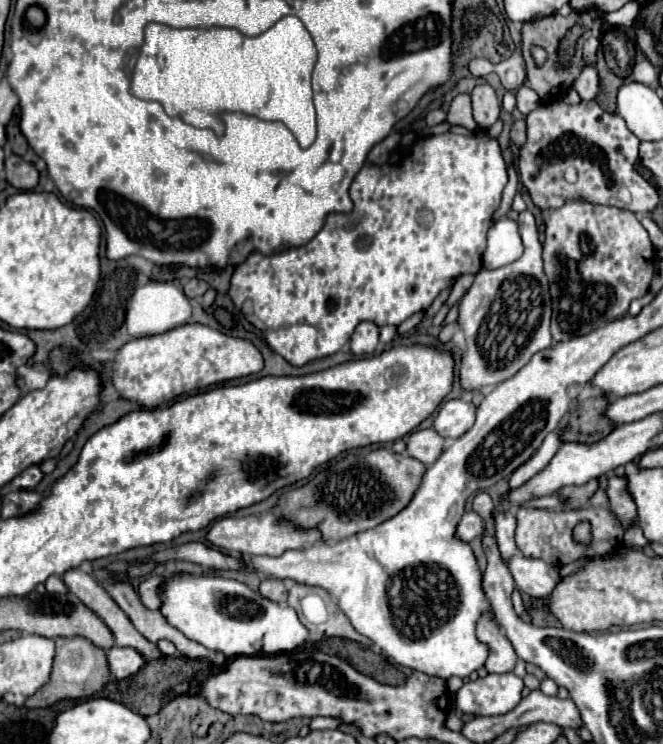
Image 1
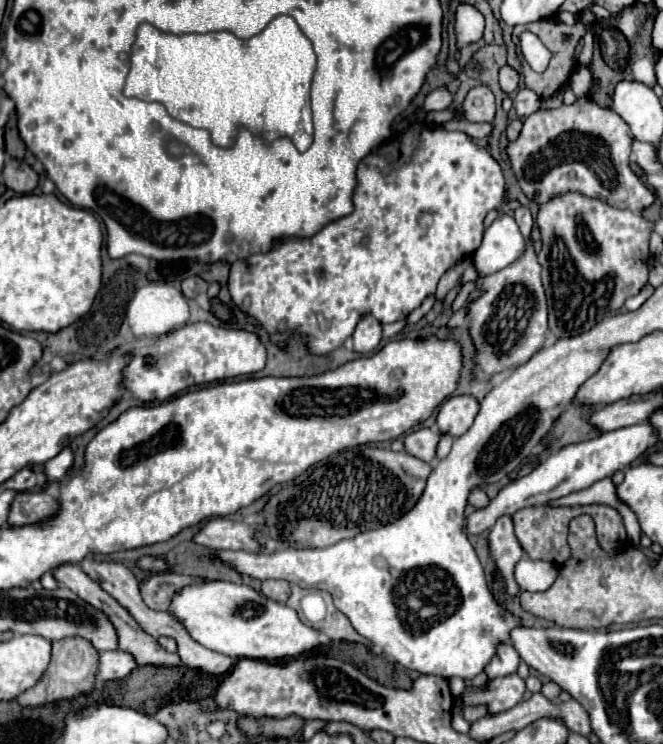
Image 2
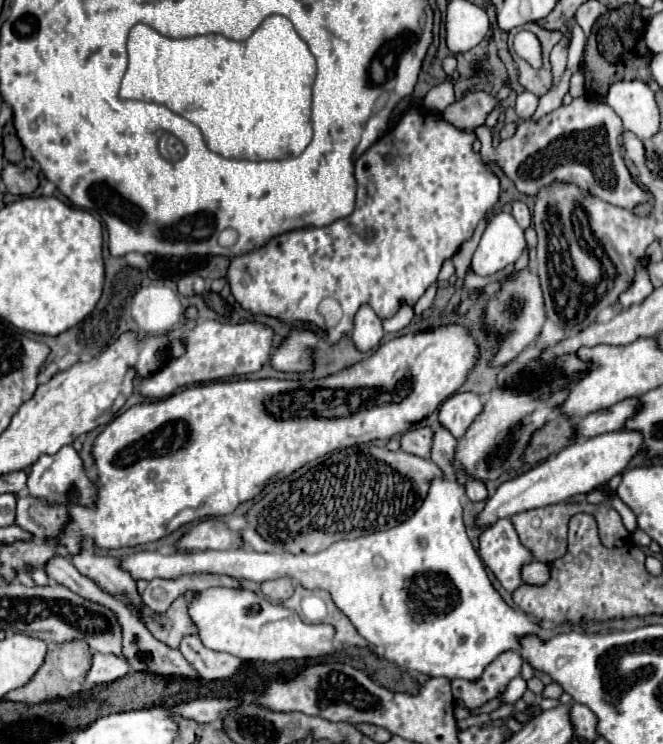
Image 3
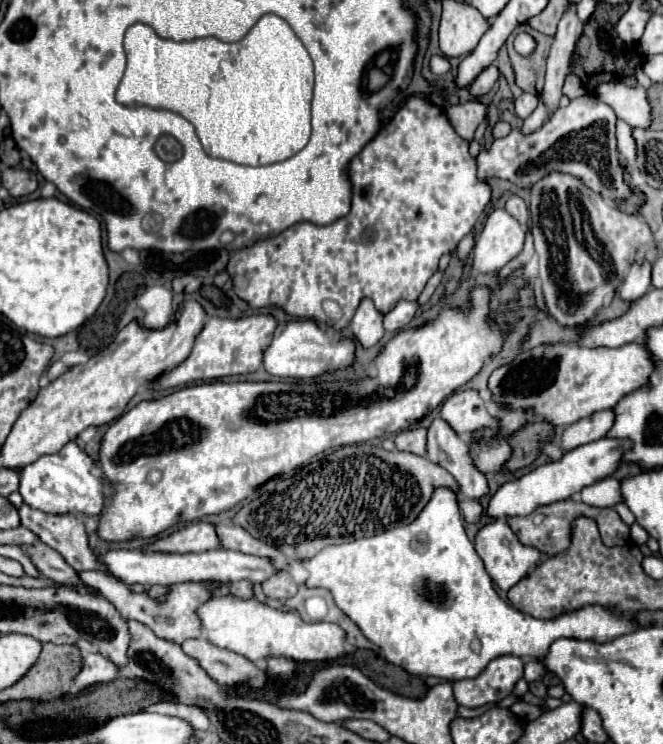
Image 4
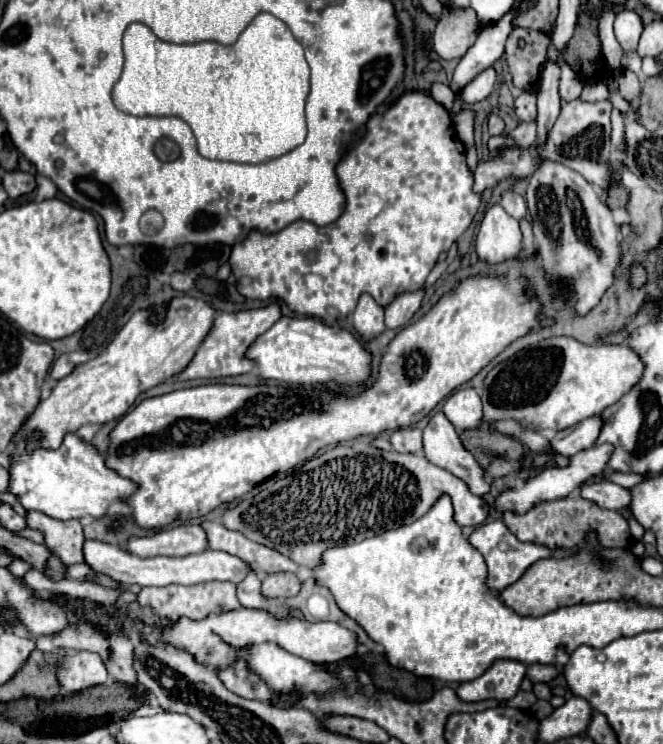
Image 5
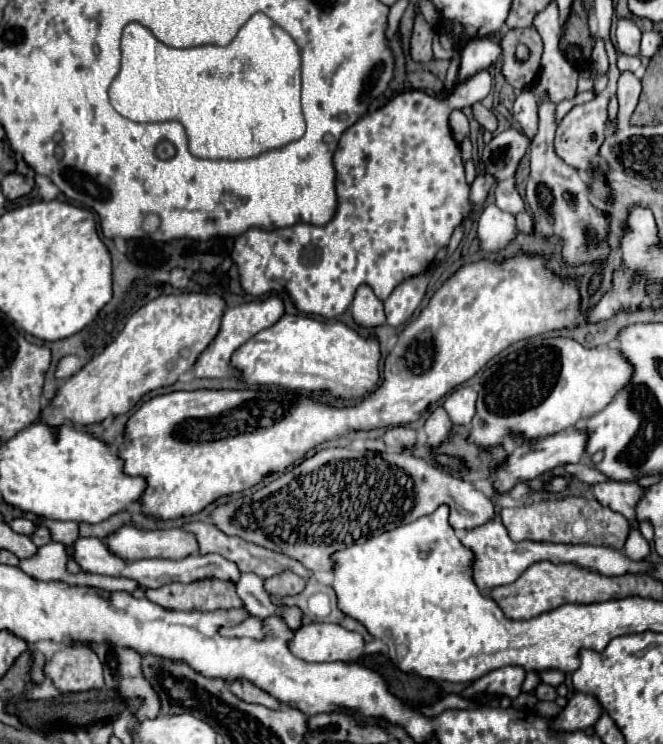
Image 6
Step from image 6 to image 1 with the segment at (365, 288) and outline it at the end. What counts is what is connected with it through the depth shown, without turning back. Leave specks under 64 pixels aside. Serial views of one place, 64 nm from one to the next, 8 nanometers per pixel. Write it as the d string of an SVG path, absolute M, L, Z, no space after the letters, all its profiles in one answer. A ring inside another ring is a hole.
M360 322L352 334L350 350L356 356L372 354L378 346L378 336L380 336L380 328L374 322Z

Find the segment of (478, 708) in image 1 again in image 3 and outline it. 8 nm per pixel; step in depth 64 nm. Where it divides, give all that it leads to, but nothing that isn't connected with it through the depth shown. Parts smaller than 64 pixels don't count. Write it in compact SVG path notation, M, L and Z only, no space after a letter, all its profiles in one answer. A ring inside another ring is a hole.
M518 676L518 678L514 678L514 680L508 684L506 692L502 694L502 700L504 700L506 704L514 704L516 700L520 700L520 698L522 698L524 690L526 690L526 682Z

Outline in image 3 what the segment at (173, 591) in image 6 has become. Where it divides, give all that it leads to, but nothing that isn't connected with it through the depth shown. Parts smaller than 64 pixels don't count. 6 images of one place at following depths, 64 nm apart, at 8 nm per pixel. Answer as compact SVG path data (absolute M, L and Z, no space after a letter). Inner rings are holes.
M196 590L184 592L170 604L166 612L154 612L142 602L140 608L132 608L132 614L136 614L158 640L162 640L164 644L172 640L172 644L168 646L178 648L184 636L196 634L198 630L192 618L188 616L188 604L194 596L196 596Z

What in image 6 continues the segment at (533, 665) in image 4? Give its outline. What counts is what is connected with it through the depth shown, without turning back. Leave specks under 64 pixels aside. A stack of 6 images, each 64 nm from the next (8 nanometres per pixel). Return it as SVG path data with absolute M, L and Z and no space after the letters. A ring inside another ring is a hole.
M546 670L546 672L540 672L540 678L542 678L544 684L550 684L550 686L557 687L564 682L566 674L560 672L560 670Z

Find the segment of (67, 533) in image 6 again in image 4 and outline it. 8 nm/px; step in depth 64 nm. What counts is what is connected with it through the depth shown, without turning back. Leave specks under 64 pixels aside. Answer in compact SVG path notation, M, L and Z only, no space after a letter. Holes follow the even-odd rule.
M22 504L20 520L24 528L32 530L44 544L56 550L74 570L104 570L96 564L96 556L92 556L80 516L46 514Z

